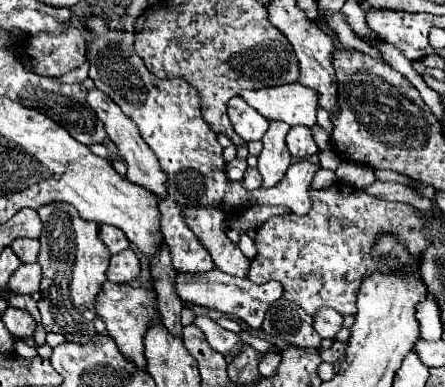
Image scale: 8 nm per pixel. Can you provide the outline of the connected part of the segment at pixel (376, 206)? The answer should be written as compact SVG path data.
M341 181L327 189L311 189L311 197L313 197L313 207L307 215L295 215L295 213L275 215L257 229L255 247L259 255L251 263L251 269L249 269L249 279L253 283L279 281L283 285L283 297L297 303L309 315L317 313L323 307L331 307L339 311L341 315L355 315L355 297L359 293L361 281L379 269L369 255L369 249L379 233L385 231L395 237L401 237L401 241L407 243L407 249L413 255L417 253L417 257L421 257L421 253L429 245L423 233L423 219L407 203L379 201L363 193L361 189L341 183Z

